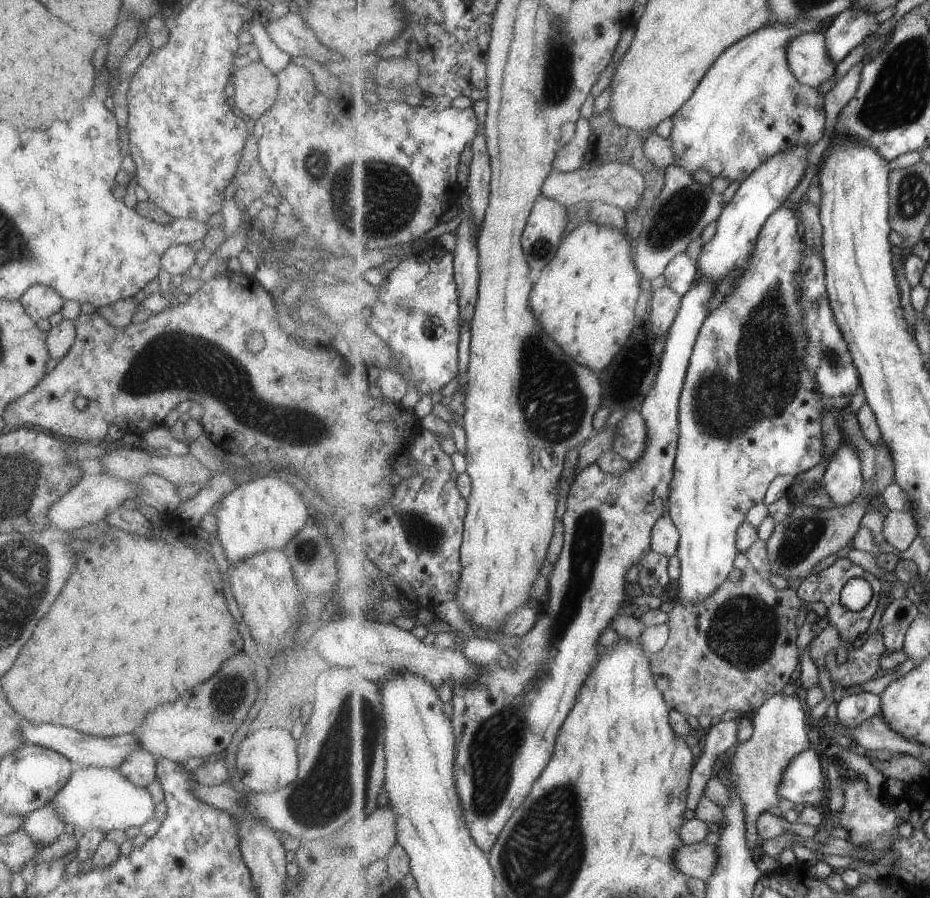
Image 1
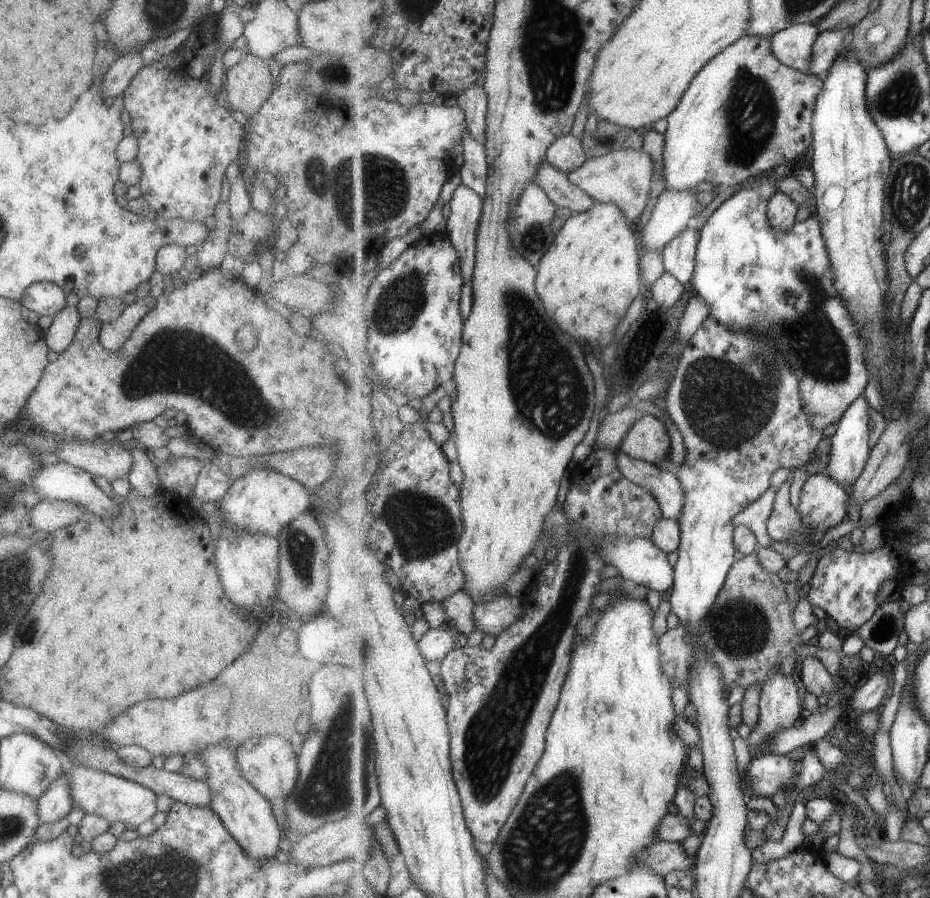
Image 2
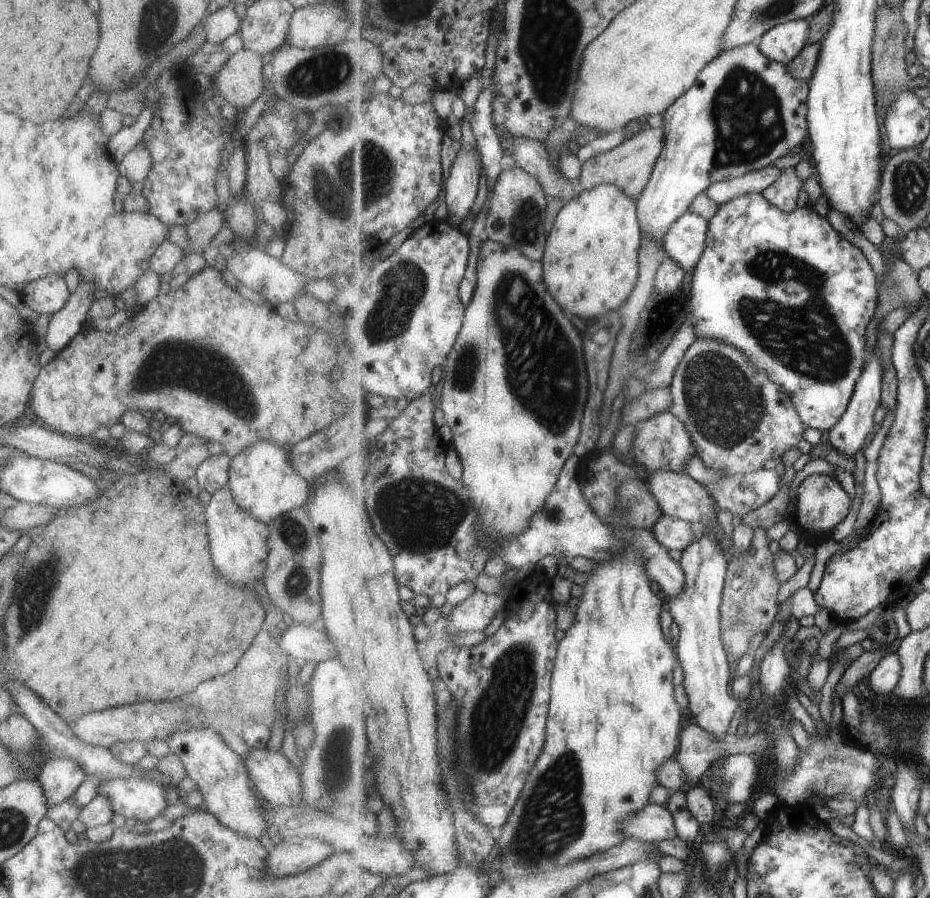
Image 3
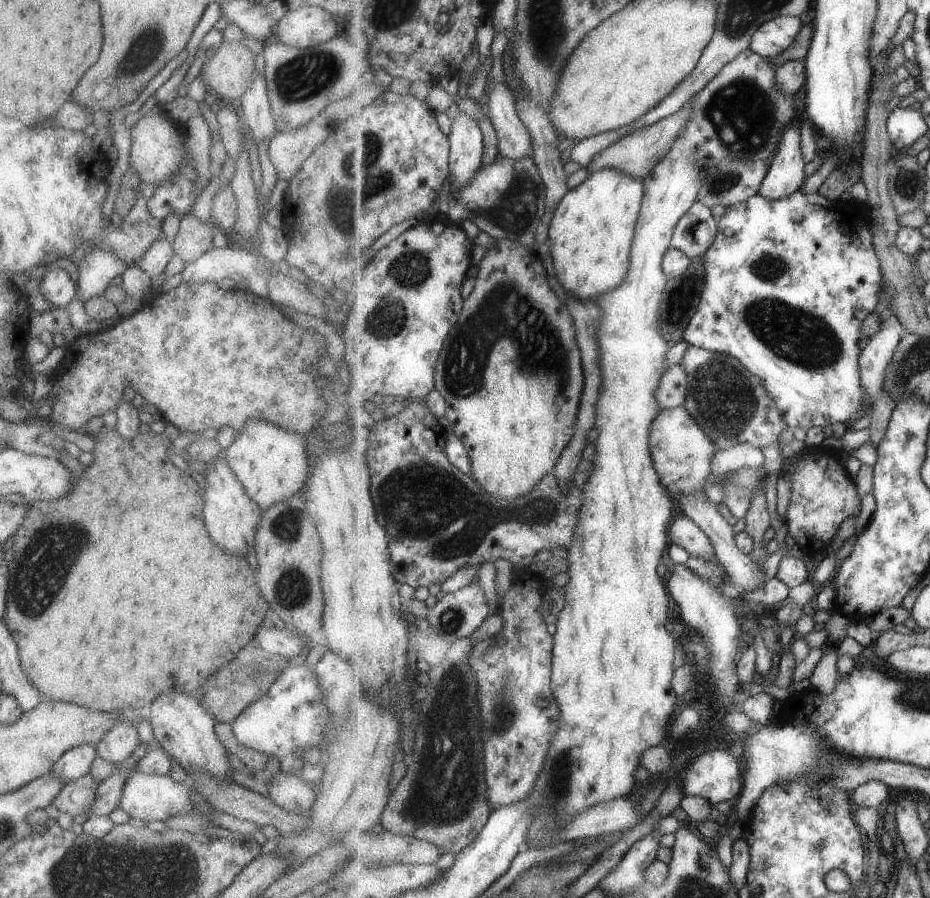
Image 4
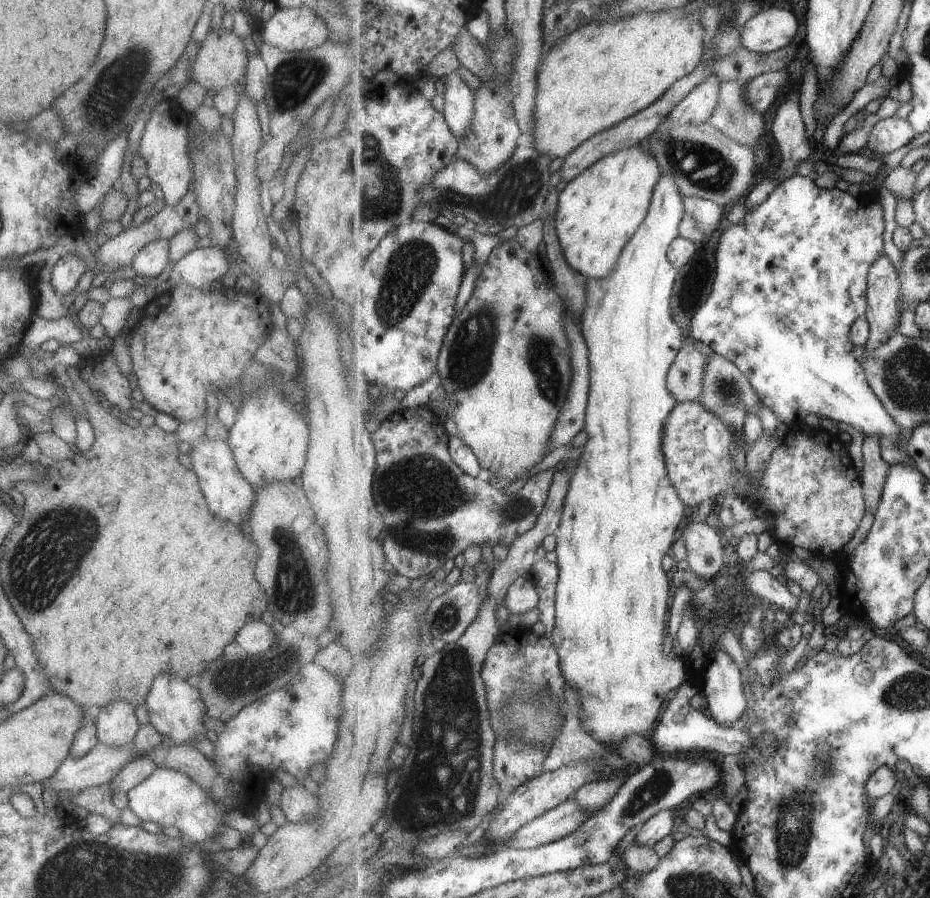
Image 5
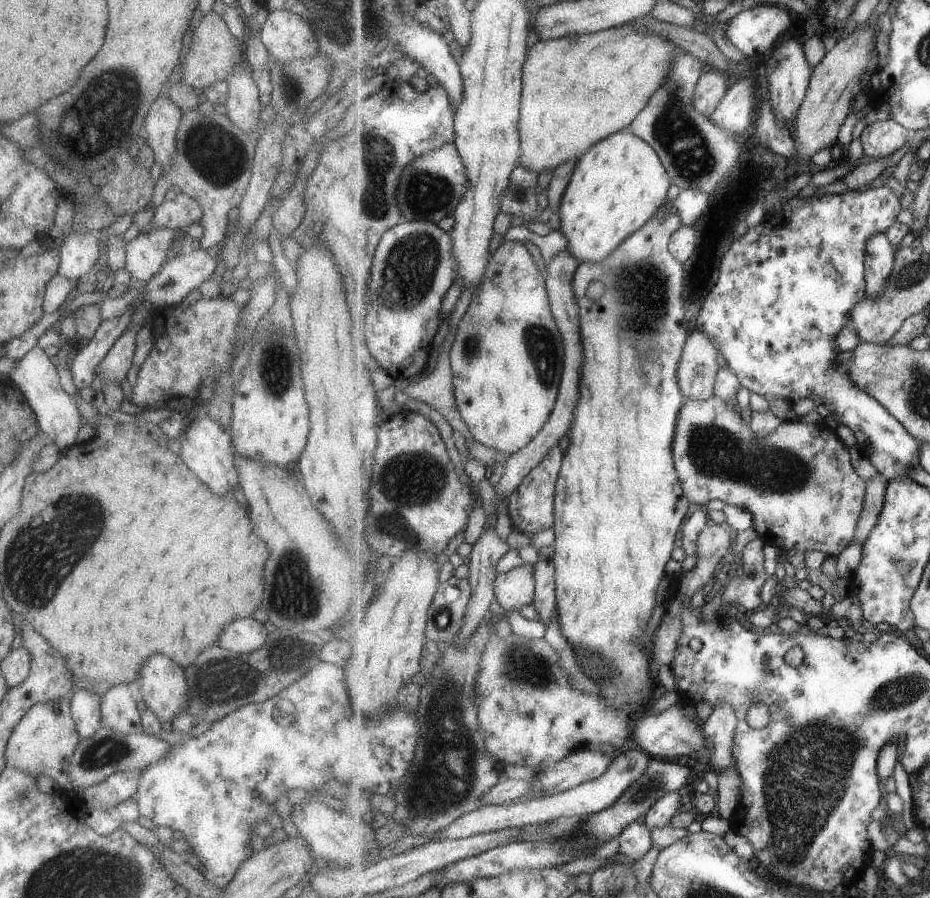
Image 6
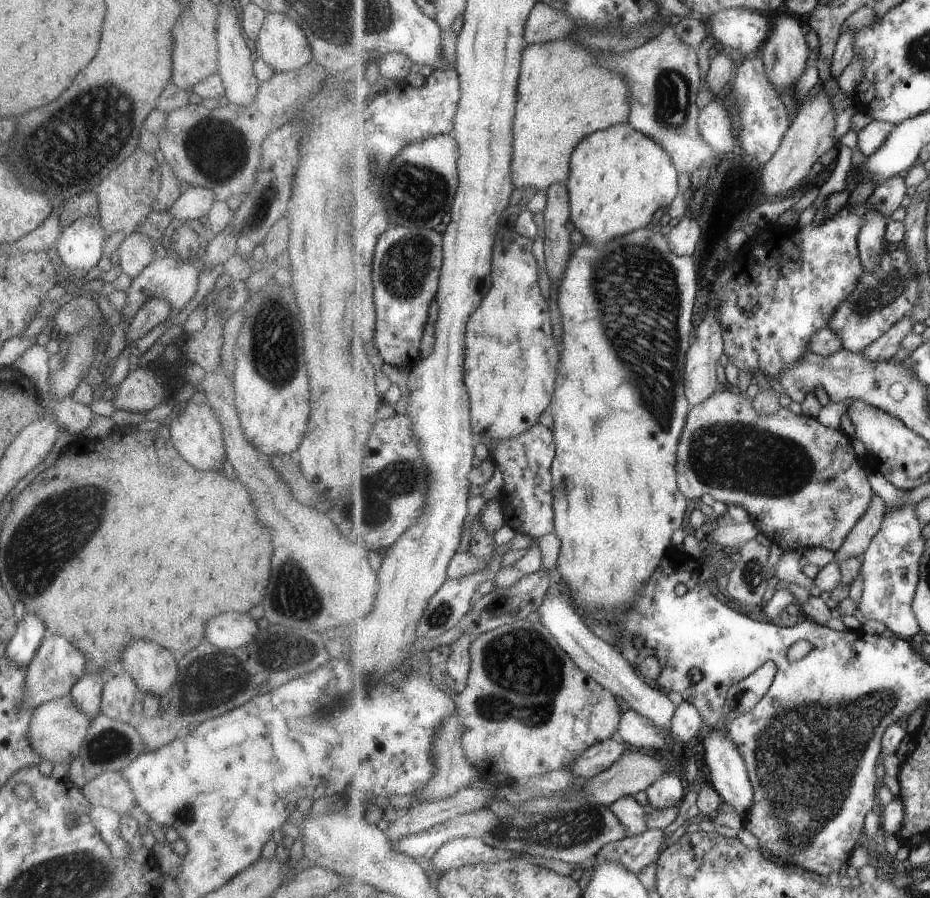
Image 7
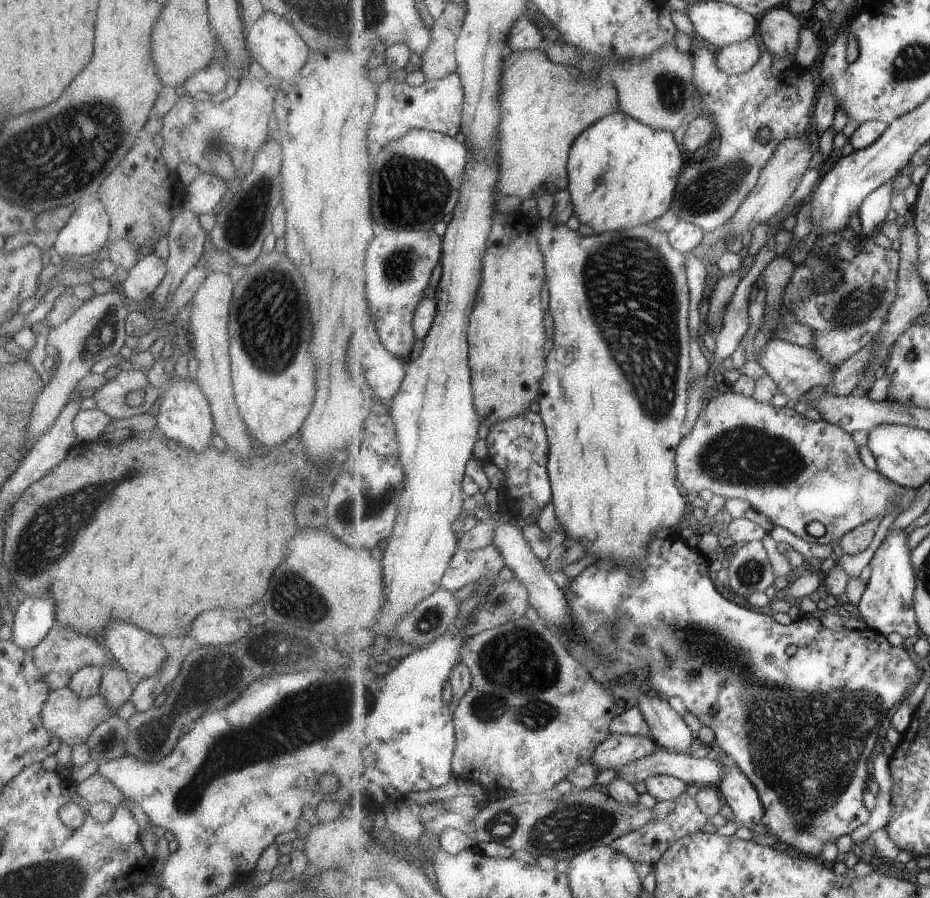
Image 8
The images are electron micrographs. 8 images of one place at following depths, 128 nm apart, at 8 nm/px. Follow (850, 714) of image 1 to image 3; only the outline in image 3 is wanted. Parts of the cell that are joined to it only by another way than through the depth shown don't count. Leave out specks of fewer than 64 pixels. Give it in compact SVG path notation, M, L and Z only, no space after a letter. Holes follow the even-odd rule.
M898 653L887 655L869 676L869 688L876 696L892 696L901 676L902 665Z

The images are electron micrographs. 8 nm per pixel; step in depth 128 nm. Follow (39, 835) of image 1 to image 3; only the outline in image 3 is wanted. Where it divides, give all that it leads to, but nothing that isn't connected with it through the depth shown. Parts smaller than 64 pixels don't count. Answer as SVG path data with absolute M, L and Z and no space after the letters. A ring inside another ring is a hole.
M47 758L40 768L38 781L48 808L69 799L86 776L73 759Z

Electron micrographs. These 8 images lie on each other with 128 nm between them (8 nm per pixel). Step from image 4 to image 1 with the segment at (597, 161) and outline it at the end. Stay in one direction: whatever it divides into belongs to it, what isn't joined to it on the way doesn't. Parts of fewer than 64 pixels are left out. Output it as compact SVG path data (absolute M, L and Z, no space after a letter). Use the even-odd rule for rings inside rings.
M612 161L605 165L577 169L574 171L553 171L543 186L542 195L556 200L569 208L579 203L603 202L617 205L625 212L631 208L639 208L638 204L644 197L646 180L644 174L630 164Z

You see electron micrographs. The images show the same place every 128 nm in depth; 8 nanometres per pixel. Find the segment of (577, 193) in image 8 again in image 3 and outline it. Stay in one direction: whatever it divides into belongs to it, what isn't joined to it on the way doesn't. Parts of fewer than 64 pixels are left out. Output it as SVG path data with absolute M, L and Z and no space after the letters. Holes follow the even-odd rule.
M603 185L593 190L583 190L559 212L548 236L542 263L545 284L561 308L585 322L605 317L627 302L639 276L642 228L638 217L637 199L633 201L618 186Z

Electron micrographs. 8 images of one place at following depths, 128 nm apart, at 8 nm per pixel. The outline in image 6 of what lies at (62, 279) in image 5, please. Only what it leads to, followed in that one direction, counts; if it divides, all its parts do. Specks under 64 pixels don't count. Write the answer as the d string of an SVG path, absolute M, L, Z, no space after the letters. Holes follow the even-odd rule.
M71 232L62 238L57 248L60 259L56 273L76 281L81 277L90 277L101 252L98 237L96 232Z

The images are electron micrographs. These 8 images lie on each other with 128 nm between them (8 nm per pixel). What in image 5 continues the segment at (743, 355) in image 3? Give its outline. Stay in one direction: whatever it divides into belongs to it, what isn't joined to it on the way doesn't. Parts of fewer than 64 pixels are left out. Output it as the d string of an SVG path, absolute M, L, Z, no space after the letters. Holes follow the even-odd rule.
M720 354L711 355L706 364L706 373L703 381L703 392L699 402L705 408L713 411L721 420L724 420L735 434L741 434L747 414L759 414L762 411L762 400L749 377L731 360Z

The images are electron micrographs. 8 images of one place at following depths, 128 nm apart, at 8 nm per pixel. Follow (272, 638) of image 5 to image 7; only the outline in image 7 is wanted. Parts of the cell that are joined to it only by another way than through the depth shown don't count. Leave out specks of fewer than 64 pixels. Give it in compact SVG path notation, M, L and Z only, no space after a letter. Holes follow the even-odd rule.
M219 614L205 624L204 637L220 649L246 647L257 638L259 628L255 622L249 614Z

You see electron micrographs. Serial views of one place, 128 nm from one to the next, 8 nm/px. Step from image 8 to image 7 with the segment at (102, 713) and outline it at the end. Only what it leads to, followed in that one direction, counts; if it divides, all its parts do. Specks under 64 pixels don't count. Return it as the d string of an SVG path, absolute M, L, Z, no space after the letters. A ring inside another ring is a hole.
M69 694L36 706L31 713L26 738L30 749L38 754L40 762L47 760L54 764L71 764L78 756L78 750L90 725L91 719L74 707Z

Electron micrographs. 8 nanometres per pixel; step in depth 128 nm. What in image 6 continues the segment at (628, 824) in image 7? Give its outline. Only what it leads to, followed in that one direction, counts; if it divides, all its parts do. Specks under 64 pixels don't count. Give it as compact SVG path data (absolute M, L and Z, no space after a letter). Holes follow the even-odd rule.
M633 822L618 836L615 844L621 854L633 861L645 858L653 846L652 830L645 822Z

